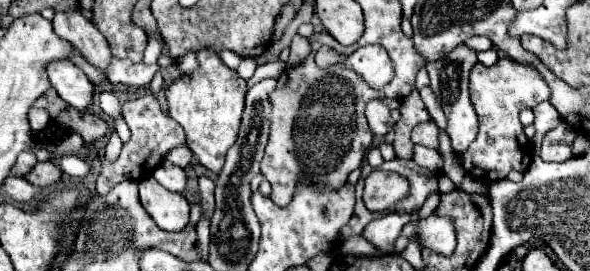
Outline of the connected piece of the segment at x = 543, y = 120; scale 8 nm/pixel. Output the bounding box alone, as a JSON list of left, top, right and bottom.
[532,102,562,152]

